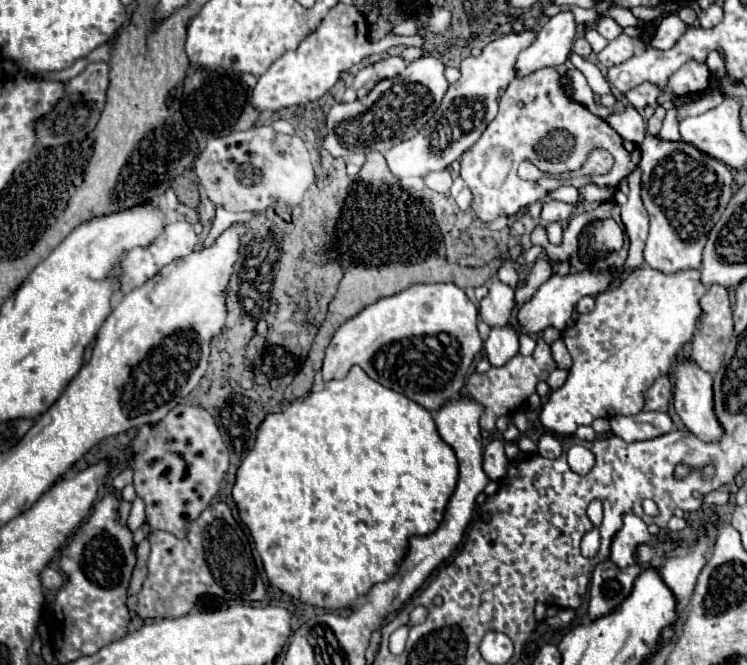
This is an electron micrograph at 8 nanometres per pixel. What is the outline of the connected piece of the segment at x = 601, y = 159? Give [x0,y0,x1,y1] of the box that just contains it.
[572,147,614,177]

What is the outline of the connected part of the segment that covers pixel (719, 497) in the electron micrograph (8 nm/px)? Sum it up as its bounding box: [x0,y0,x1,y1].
[703,489,729,506]

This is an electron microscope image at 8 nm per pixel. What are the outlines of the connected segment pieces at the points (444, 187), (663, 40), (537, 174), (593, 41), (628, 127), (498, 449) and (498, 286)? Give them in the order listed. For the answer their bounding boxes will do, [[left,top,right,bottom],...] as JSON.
[[422,169,452,191],[652,15,692,49],[518,159,544,179],[586,29,608,53],[608,105,646,145],[484,439,508,481],[480,281,514,327]]

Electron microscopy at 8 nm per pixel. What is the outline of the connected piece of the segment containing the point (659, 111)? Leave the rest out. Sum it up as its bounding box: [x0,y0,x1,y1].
[648,106,666,136]

